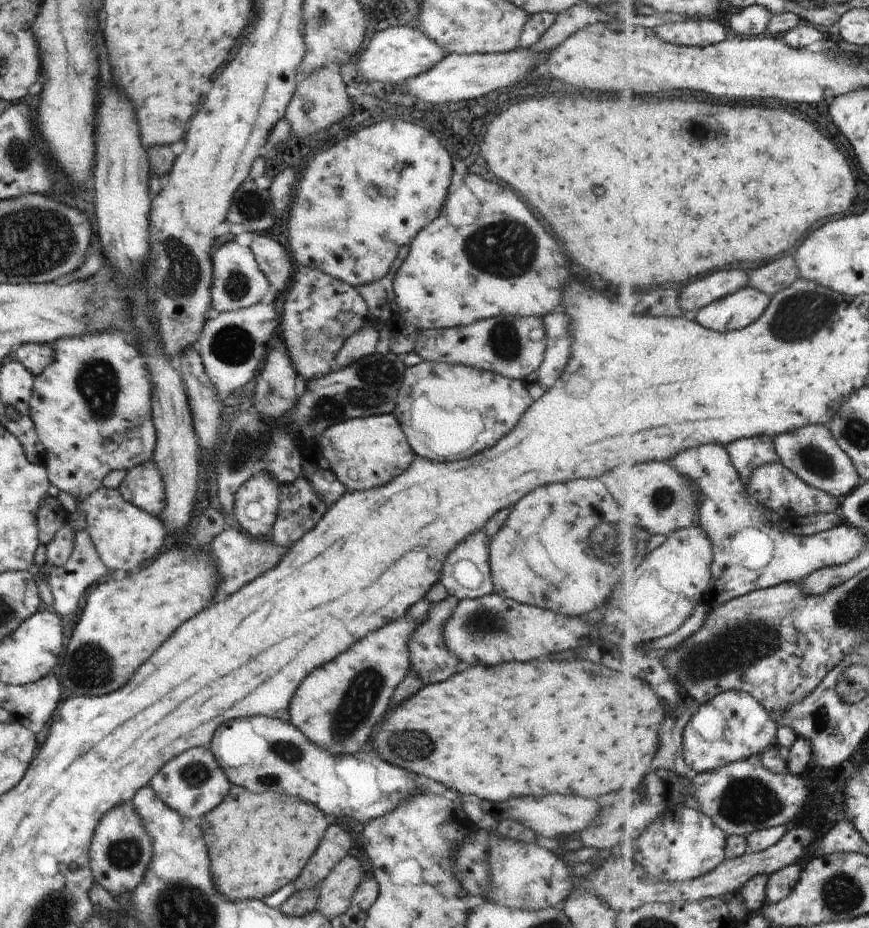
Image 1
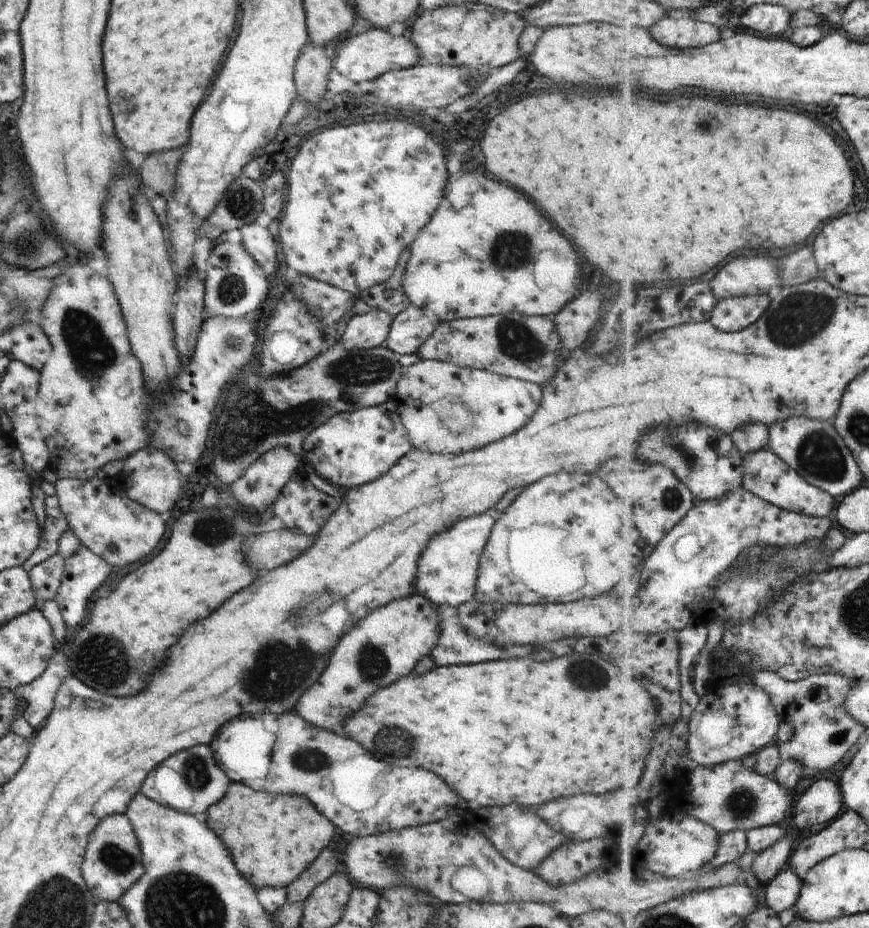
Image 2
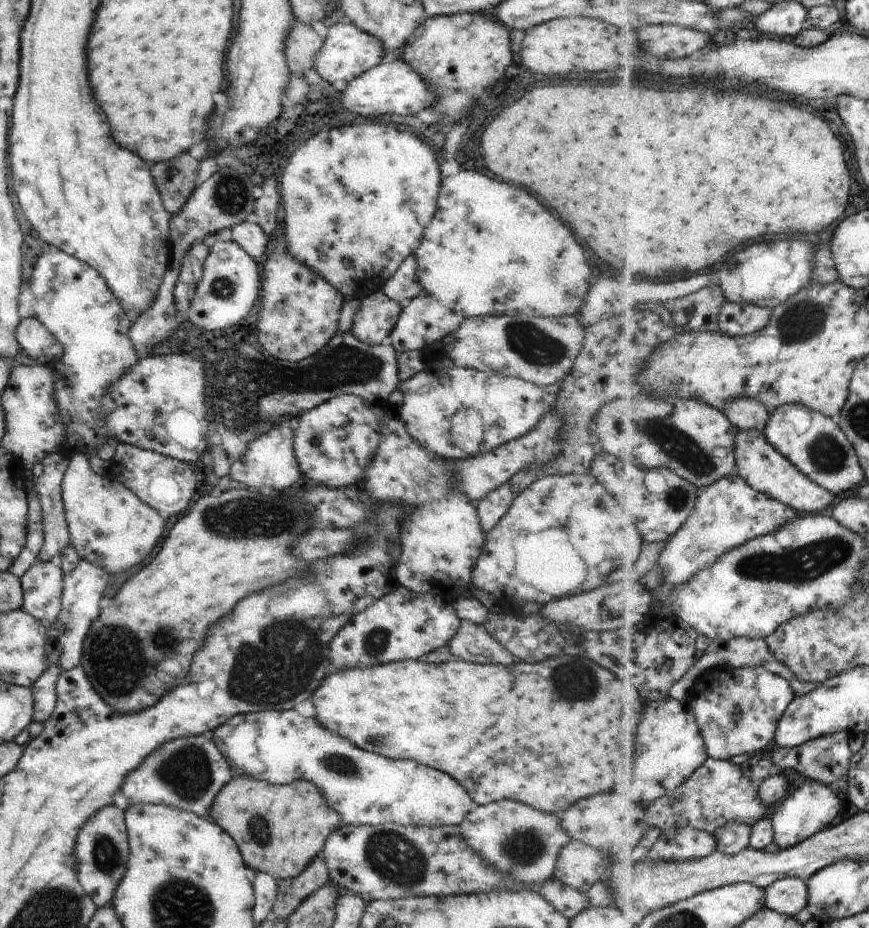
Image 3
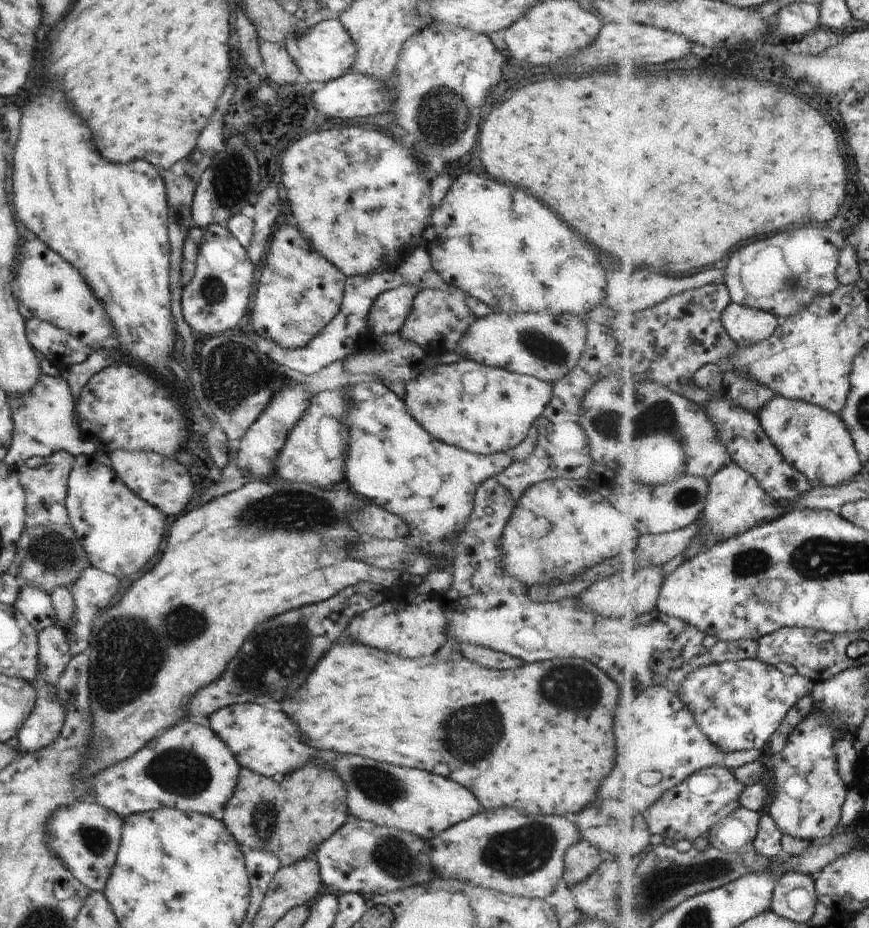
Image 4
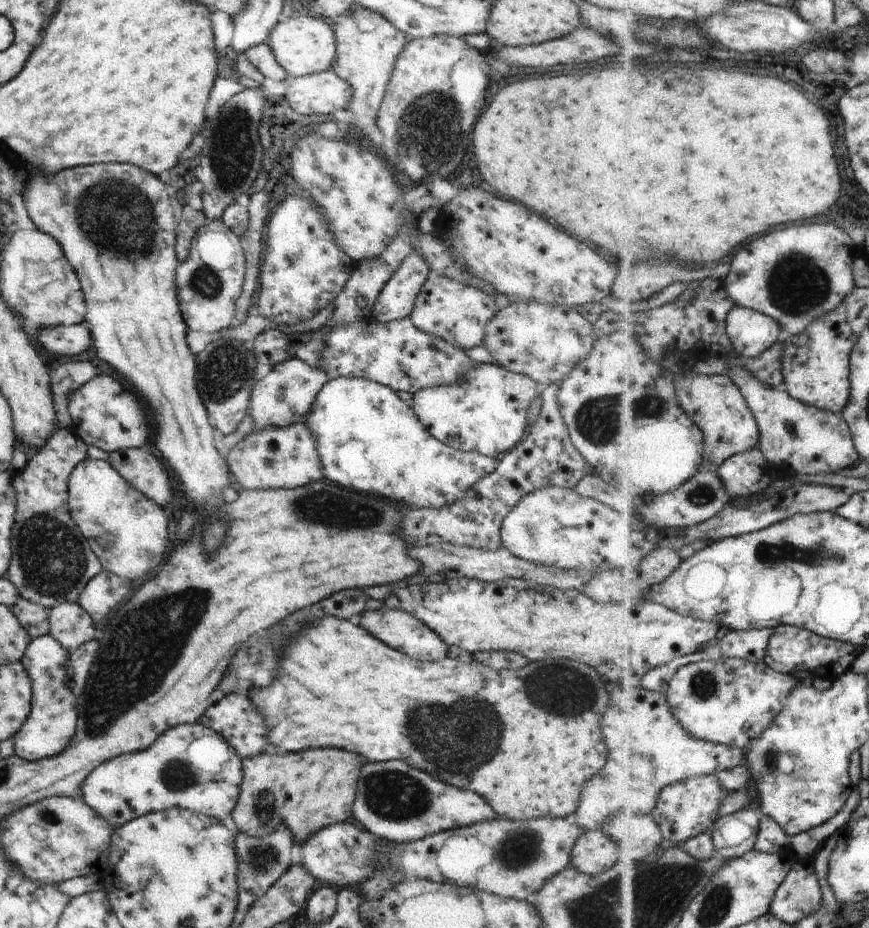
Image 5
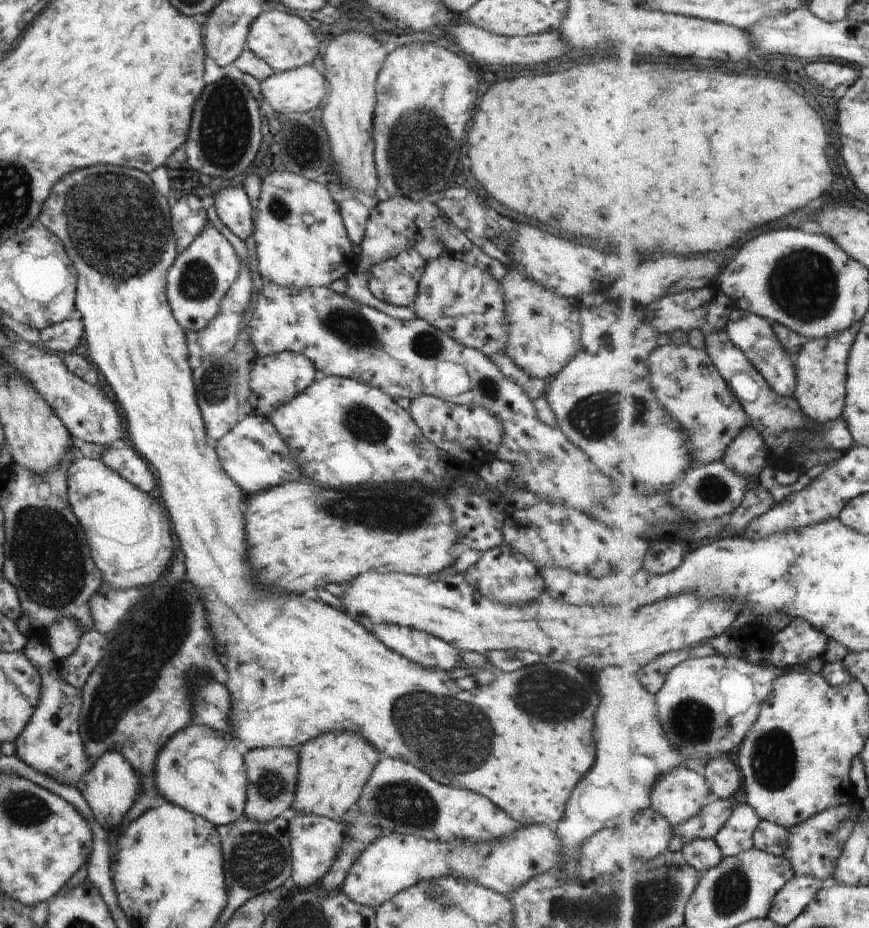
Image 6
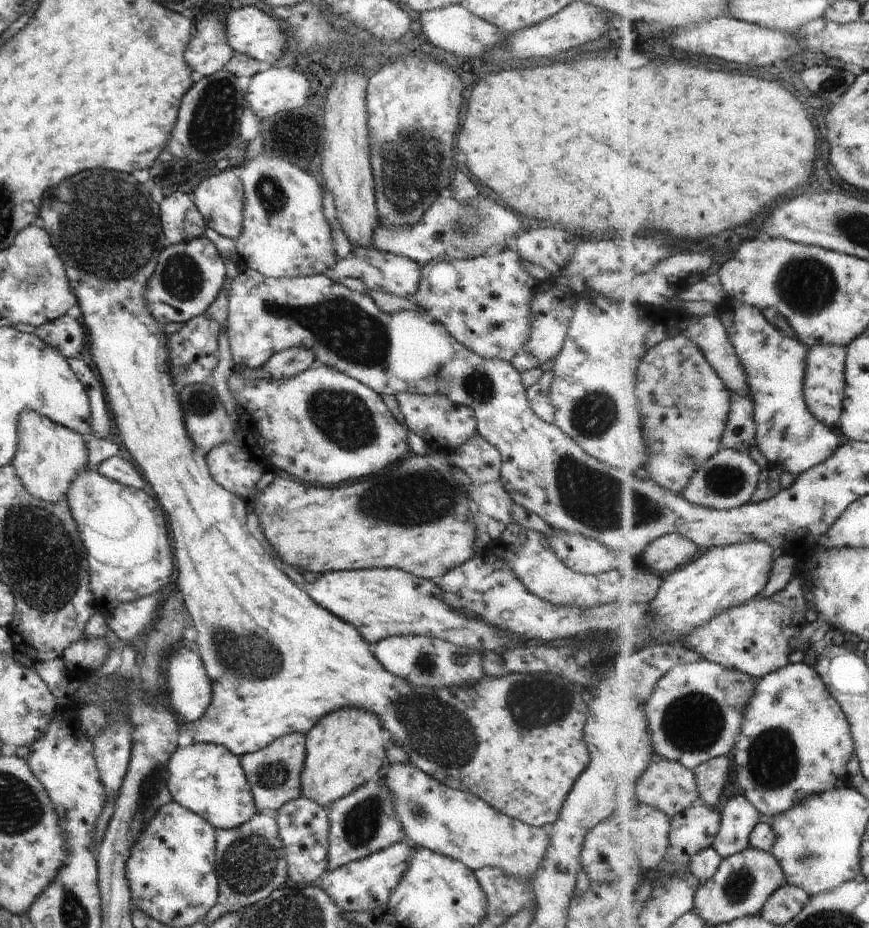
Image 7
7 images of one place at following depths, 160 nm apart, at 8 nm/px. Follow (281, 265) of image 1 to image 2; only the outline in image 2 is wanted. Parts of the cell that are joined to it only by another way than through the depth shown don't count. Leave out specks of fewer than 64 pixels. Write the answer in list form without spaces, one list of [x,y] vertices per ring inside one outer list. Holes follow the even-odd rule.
[[[256,221],[248,226],[239,228],[242,233],[242,244],[244,248],[253,256],[253,259],[260,265],[260,268],[268,275],[276,274],[278,270],[278,256],[272,235],[267,228],[262,227]]]

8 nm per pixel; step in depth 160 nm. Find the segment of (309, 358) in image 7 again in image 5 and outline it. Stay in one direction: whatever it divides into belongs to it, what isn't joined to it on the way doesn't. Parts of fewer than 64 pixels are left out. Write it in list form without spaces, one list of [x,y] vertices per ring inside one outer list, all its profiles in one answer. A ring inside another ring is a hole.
[[[290,359],[274,365],[272,372],[256,381],[250,395],[248,413],[254,422],[254,431],[284,428],[304,422],[306,415],[311,412],[316,395],[329,379],[322,369],[309,367],[300,359]]]

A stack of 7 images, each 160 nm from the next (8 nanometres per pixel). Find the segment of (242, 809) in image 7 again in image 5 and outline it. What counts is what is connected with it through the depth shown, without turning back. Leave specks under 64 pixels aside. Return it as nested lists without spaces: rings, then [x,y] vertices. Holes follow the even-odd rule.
[[[186,723],[165,730],[146,750],[123,754],[99,764],[83,780],[81,789],[84,802],[104,817],[114,830],[136,817],[172,807],[222,821],[231,815],[236,806],[242,779],[243,766],[234,747],[229,746],[227,740],[216,731],[210,734],[210,728],[202,723]],[[206,738],[212,744],[224,744],[224,756],[228,756],[228,760],[220,764],[218,772],[200,770],[190,762],[188,746]]]

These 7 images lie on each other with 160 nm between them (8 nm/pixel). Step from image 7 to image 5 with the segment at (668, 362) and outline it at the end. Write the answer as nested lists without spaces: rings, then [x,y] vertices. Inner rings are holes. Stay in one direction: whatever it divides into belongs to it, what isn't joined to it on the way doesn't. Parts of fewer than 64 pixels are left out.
[[[669,366],[675,370],[679,401],[689,416],[696,421],[696,424],[703,428],[705,434],[707,447],[704,453],[703,469],[712,473],[719,473],[723,464],[734,455],[741,455],[750,452],[752,449],[760,448],[762,436],[759,421],[755,417],[751,405],[748,404],[747,397],[744,396],[742,389],[730,375],[681,374],[682,372],[674,366]]]

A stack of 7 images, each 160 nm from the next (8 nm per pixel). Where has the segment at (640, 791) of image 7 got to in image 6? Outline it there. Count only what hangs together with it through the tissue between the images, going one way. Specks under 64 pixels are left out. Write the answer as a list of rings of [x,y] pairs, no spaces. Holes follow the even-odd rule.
[[[682,767],[667,774],[652,791],[653,807],[674,826],[699,815],[716,798],[702,772]]]

